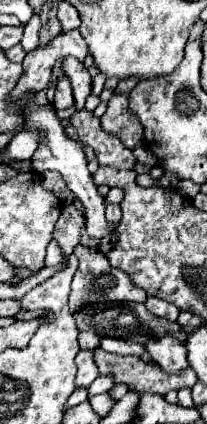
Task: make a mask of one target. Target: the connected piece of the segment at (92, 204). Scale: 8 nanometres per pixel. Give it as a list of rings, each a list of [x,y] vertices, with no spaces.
[[[52,103],[48,105],[38,105],[34,107],[34,111],[30,115],[24,115],[24,125],[20,131],[40,131],[44,137],[40,141],[40,147],[36,149],[32,157],[32,168],[36,173],[42,173],[44,171],[58,171],[68,189],[82,201],[82,205],[86,207],[86,221],[88,221],[88,233],[90,237],[96,237],[96,239],[102,239],[110,233],[108,229],[108,223],[106,223],[106,217],[104,217],[104,199],[102,195],[98,193],[92,177],[90,177],[90,171],[88,171],[88,165],[86,165],[86,155],[82,151],[82,147],[78,145],[78,141],[72,141],[66,133],[64,133],[64,123],[62,119],[56,115],[56,109],[52,107]]]

